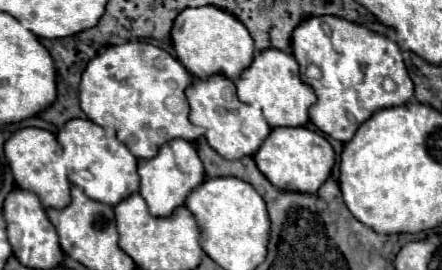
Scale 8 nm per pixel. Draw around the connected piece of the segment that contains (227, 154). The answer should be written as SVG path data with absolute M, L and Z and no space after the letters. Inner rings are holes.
M224 75L194 79L186 89L186 99L190 103L190 121L206 129L204 137L208 145L224 159L242 159L246 155L254 155L270 133L270 125L264 121L262 111L242 103L236 95L234 83Z

